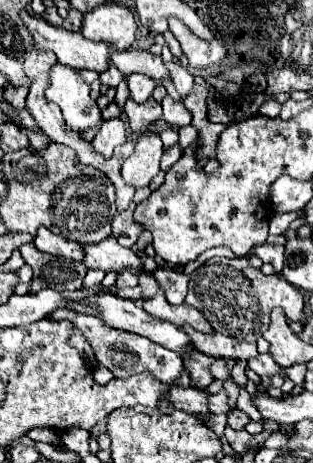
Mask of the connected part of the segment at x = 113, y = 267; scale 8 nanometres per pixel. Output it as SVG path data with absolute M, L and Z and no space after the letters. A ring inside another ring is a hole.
M114 237L98 245L84 245L84 251L88 269L102 269L104 273L122 273L124 269L132 271L134 275L144 273L144 265L138 255L132 249L122 247Z

